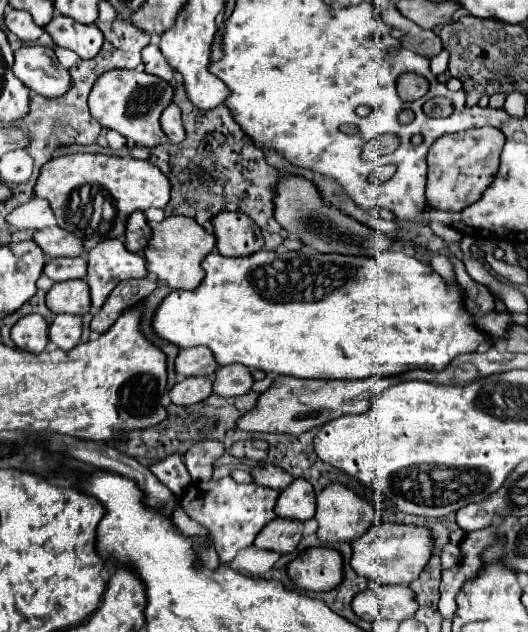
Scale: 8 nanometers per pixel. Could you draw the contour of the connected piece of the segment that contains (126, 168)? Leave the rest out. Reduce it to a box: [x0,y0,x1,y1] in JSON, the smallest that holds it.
[34,153,170,241]

